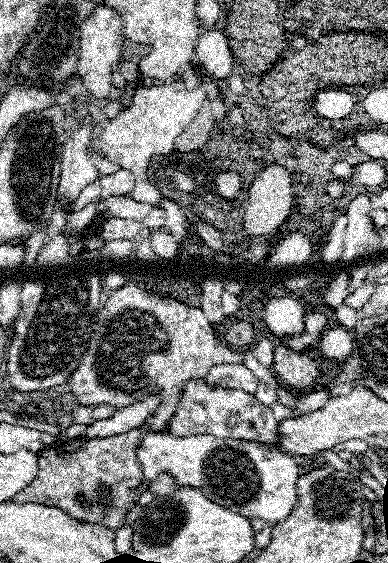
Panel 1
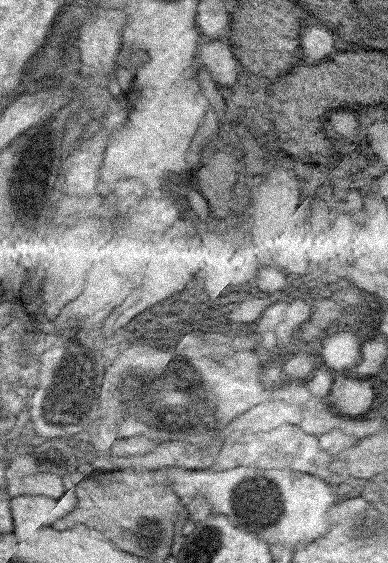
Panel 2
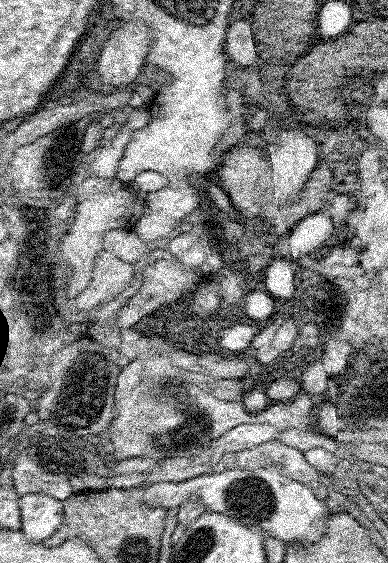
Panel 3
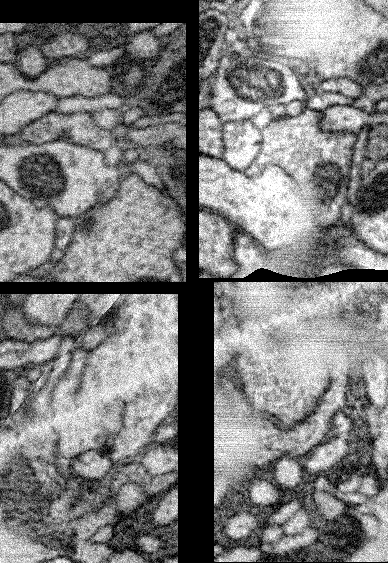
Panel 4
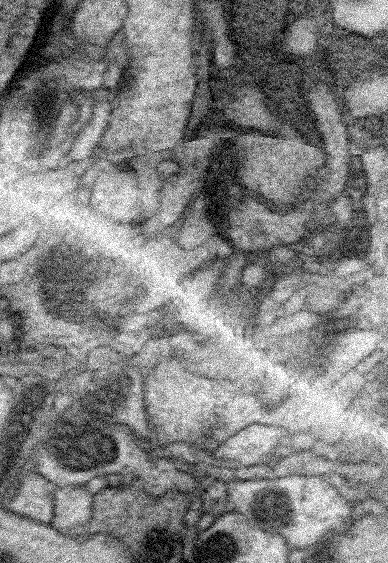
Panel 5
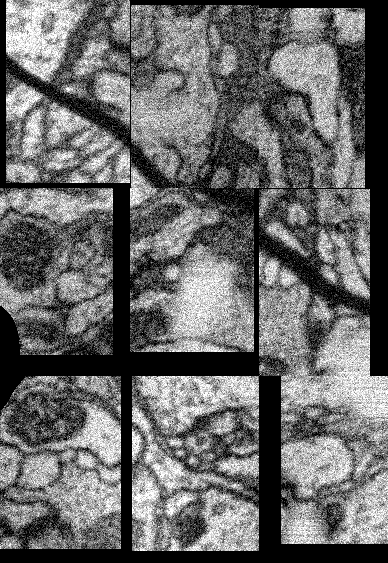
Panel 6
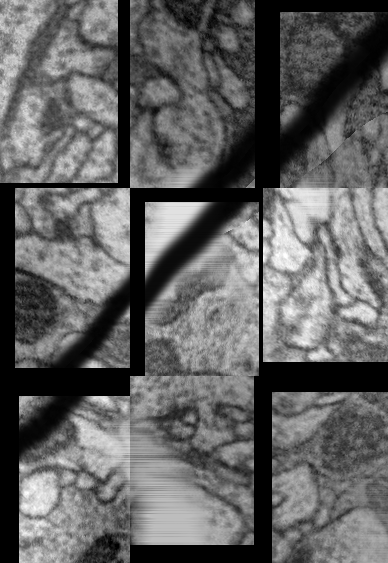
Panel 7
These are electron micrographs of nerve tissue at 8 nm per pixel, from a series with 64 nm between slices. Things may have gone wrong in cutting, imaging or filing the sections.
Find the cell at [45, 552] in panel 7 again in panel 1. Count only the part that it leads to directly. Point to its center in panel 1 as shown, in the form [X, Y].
[103, 472]

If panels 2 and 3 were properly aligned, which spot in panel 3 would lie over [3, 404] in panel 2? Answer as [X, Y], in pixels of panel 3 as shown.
[10, 408]

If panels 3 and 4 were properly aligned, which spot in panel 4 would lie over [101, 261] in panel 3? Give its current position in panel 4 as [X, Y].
[81, 481]

